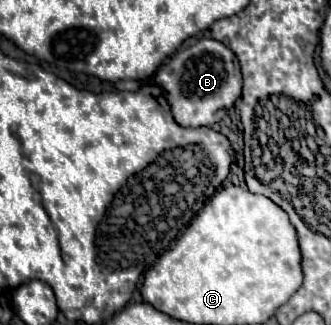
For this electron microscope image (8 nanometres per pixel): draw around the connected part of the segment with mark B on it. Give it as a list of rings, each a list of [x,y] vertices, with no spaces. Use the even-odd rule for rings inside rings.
[[[202,38],[194,46],[176,52],[154,76],[154,84],[166,90],[166,100],[170,104],[176,124],[184,128],[212,126],[216,112],[222,108],[232,108],[240,98],[242,76],[236,56],[222,42],[212,38]]]

